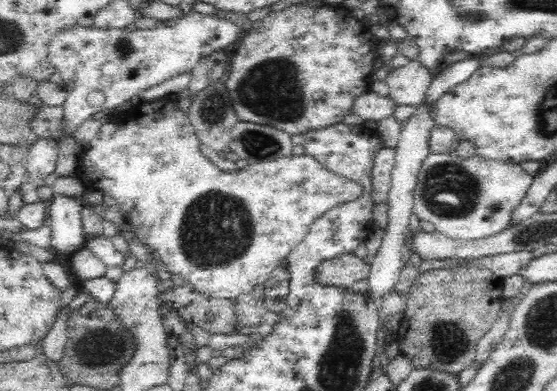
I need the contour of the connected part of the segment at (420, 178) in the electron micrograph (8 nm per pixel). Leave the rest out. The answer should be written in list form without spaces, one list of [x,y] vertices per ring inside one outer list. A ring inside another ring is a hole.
[[[428,153],[418,171],[413,212],[428,221],[436,232],[456,240],[485,239],[508,227],[510,215],[524,199],[533,177],[519,164],[486,159],[481,155],[460,157],[457,153]]]

